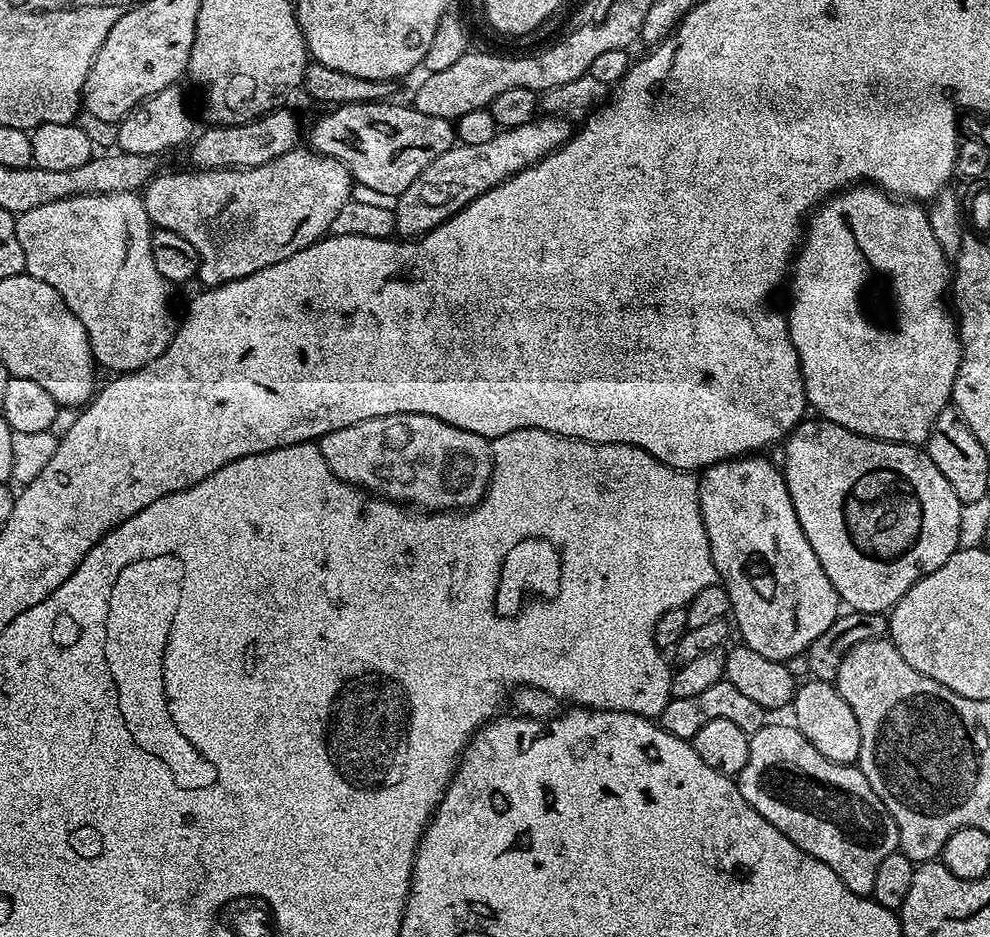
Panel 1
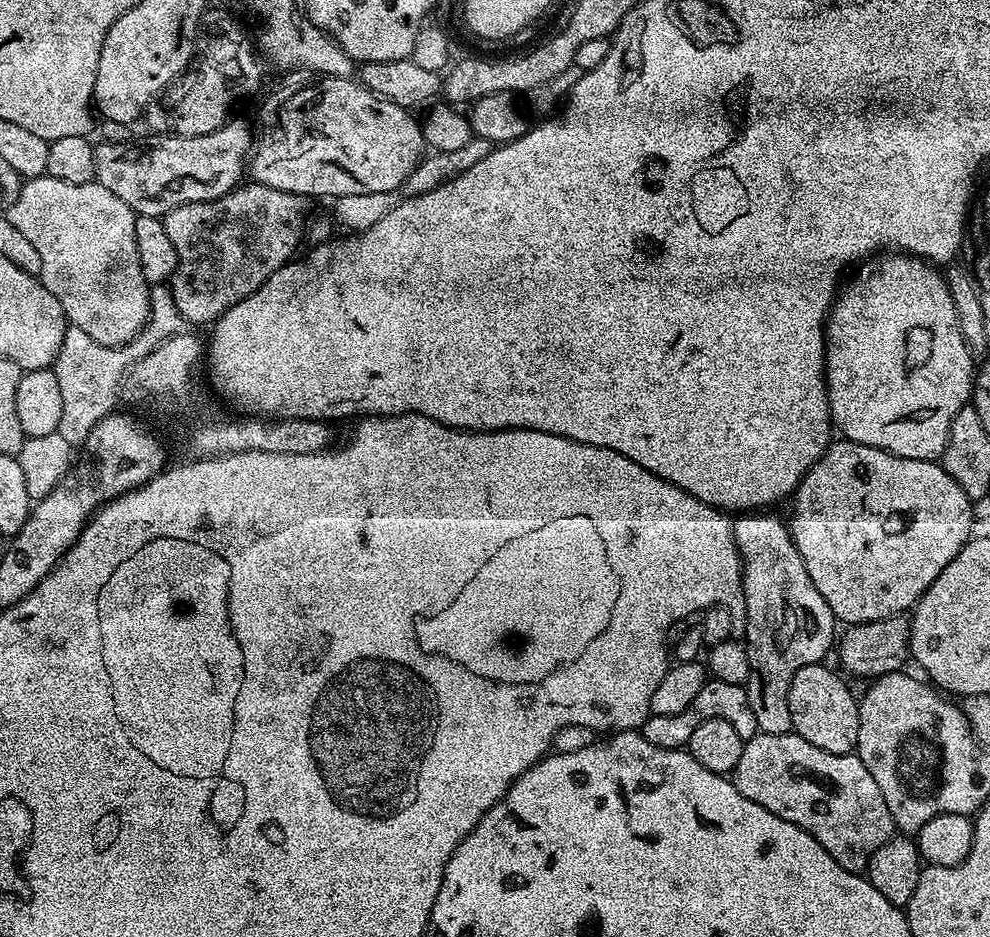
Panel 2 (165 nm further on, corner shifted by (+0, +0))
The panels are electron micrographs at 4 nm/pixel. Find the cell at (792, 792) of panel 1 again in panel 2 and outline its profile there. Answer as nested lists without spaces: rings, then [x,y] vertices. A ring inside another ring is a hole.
[[[793,731],[782,734],[761,732],[745,740],[742,758],[738,758],[738,766],[730,773],[730,779],[740,793],[750,798],[750,802],[758,802],[758,806],[770,810],[770,814],[802,826],[802,830],[817,840],[822,850],[826,850],[826,854],[838,862],[838,866],[851,872],[863,873],[874,850],[878,850],[878,846],[885,844],[894,835],[886,798],[882,798],[878,782],[870,778],[870,770],[866,770],[859,756],[839,756],[818,750],[818,746],[806,742],[806,738],[797,736]]]

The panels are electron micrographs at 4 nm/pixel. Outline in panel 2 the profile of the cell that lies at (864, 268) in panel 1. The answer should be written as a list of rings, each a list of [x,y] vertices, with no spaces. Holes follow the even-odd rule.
[[[907,254],[877,255],[861,263],[858,271],[860,273],[856,280],[849,284],[847,281],[839,289],[824,325],[824,381],[828,383],[828,405],[832,411],[835,431],[845,440],[853,440],[862,446],[874,446],[895,456],[939,461],[946,450],[950,422],[954,422],[954,414],[958,414],[958,410],[962,410],[971,401],[974,387],[974,361],[966,350],[966,342],[962,342],[962,330],[958,330],[958,314],[954,314],[954,298],[950,298],[948,281],[941,273],[940,276],[936,273],[939,271],[929,261]]]

